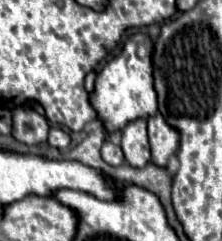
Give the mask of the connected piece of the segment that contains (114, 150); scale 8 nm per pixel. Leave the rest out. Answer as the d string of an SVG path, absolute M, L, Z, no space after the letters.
M105 140L103 148L101 148L101 156L107 164L111 166L121 166L123 164L123 152L121 152L121 146L113 144L111 140Z

